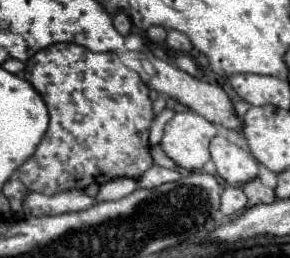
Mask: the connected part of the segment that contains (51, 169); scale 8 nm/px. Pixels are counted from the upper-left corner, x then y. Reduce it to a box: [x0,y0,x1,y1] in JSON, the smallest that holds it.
[19,44,155,194]

